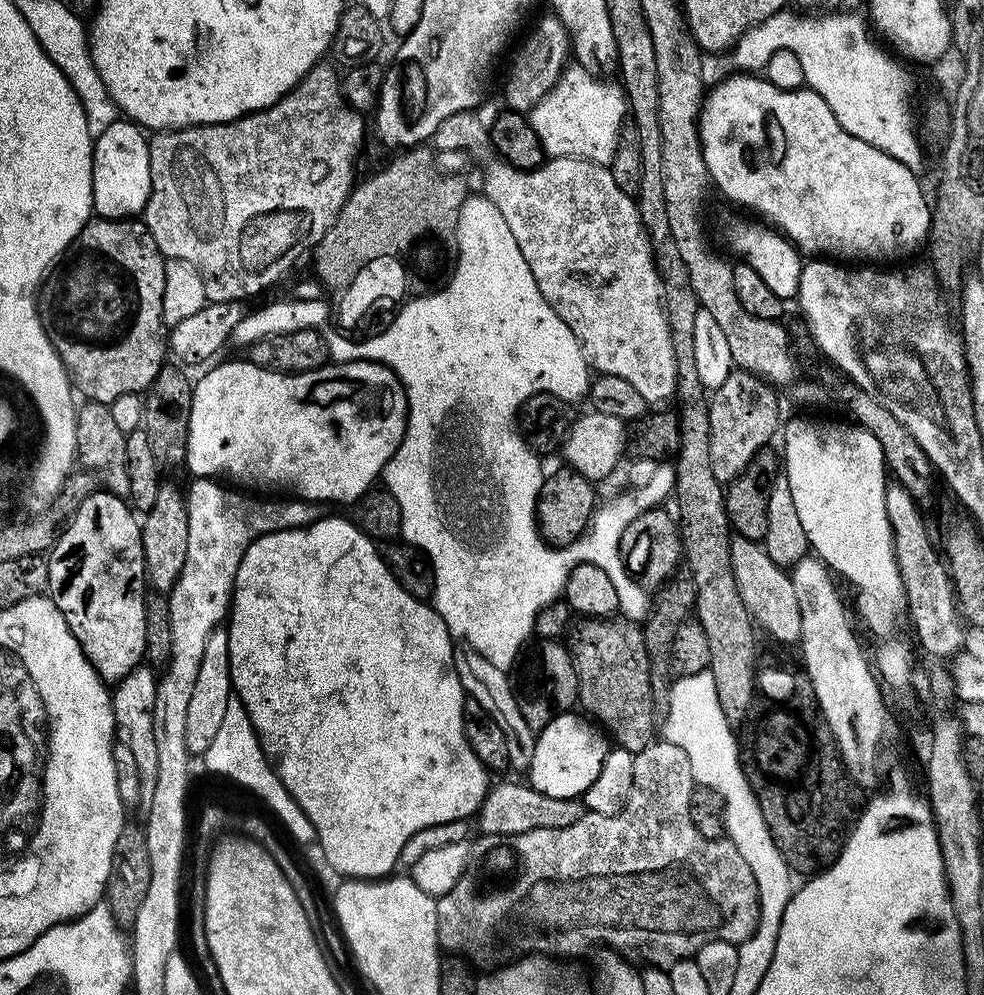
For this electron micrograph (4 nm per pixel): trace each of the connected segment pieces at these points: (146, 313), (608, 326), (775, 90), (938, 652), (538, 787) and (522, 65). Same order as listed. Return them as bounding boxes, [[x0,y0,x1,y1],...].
[[39,218,166,406],[482,156,676,406],[700,74,932,262],[885,482,965,661],[526,714,606,800],[504,14,570,113]]

